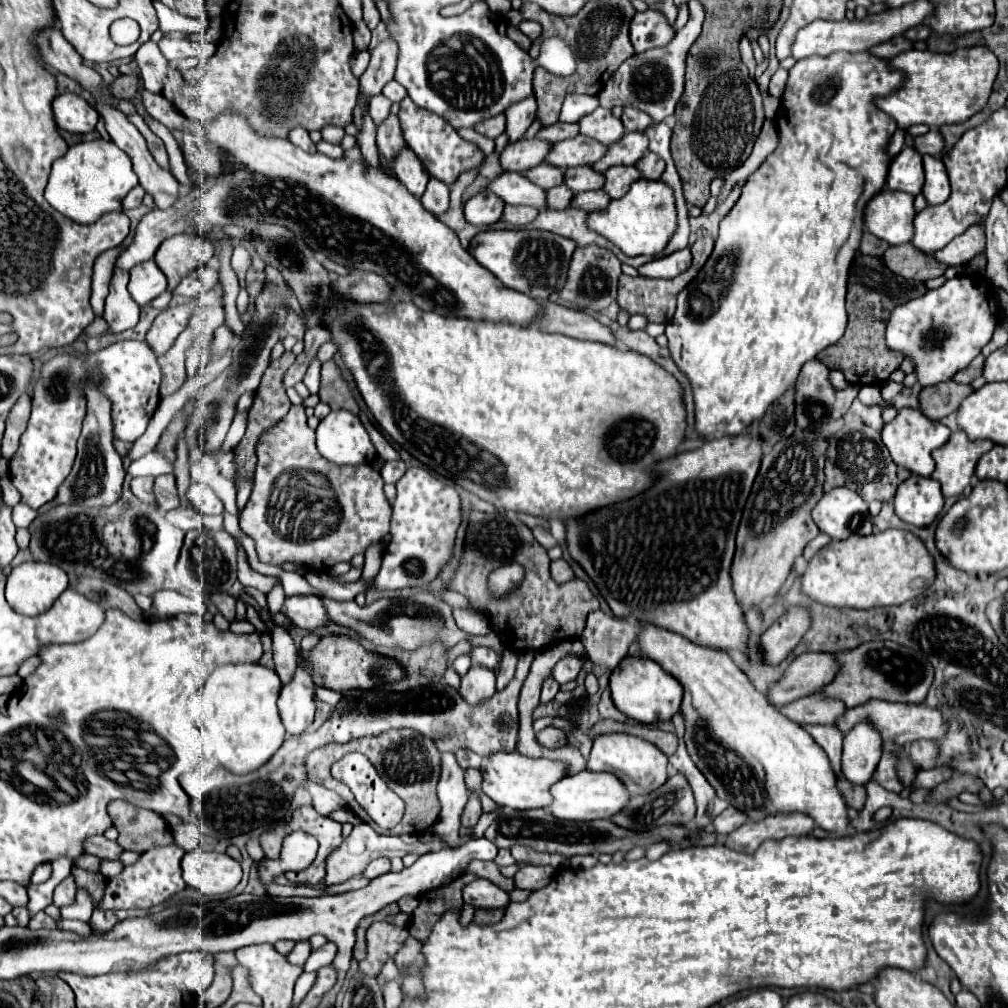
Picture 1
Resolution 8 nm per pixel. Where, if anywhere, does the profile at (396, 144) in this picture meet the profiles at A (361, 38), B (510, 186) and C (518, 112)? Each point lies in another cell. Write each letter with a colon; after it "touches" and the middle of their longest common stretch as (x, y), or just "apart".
A: apart
B: apart
C: apart

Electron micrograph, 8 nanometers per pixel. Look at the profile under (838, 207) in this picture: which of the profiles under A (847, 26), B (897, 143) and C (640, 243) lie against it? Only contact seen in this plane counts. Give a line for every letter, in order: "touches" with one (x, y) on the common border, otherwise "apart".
A: touches (832, 54)
B: touches (888, 142)
C: apart

